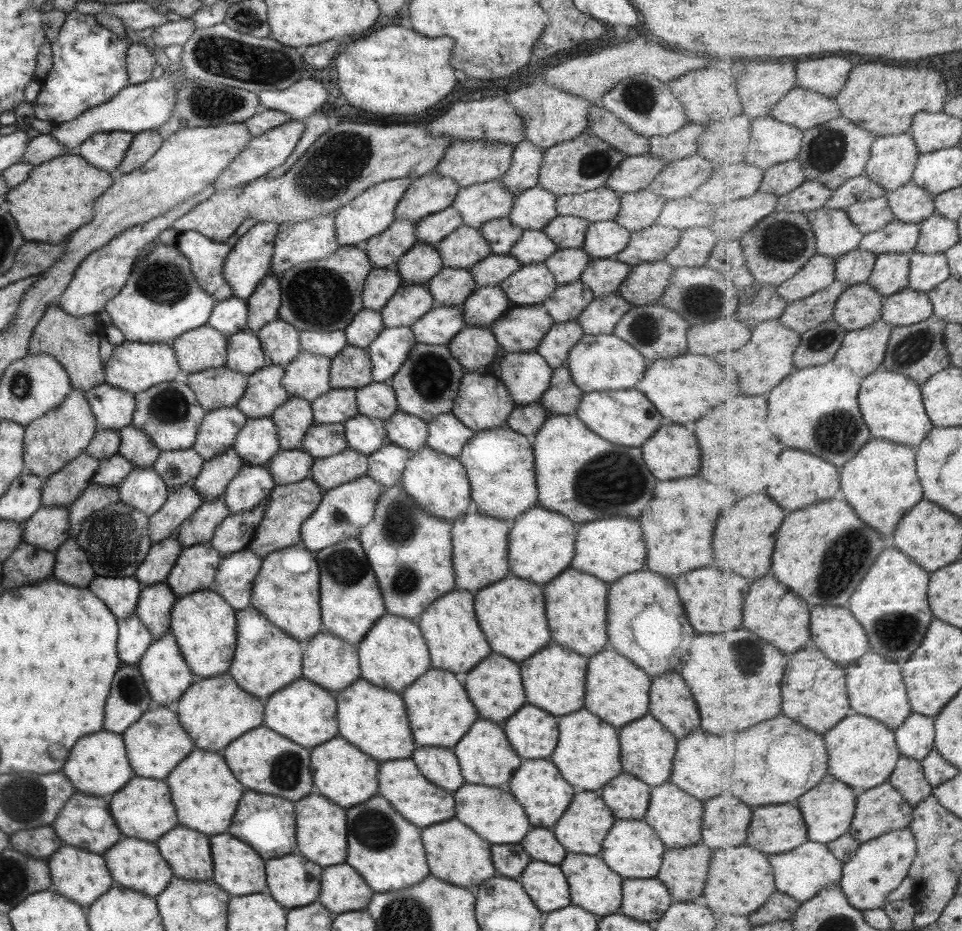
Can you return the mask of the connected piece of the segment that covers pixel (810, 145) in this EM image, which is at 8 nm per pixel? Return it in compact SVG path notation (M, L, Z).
M843 116L804 131L804 143L798 159L808 180L817 180L829 188L839 188L849 179L861 176L872 157L877 136Z

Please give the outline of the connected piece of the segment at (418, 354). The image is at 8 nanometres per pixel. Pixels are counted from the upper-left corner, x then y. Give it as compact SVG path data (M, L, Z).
M415 343L399 370L389 380L395 392L397 411L421 418L426 424L439 414L450 413L464 373L465 370L452 357L446 345Z

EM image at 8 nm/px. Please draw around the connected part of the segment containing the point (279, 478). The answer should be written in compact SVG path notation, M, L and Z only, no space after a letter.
M302 449L280 450L265 468L275 485L283 486L308 478L313 458Z

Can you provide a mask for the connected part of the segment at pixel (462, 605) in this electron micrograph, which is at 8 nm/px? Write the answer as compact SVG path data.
M453 589L430 603L417 617L416 625L428 648L432 669L453 672L470 672L474 666L489 654L489 646L481 634L473 616L473 596L467 590Z

